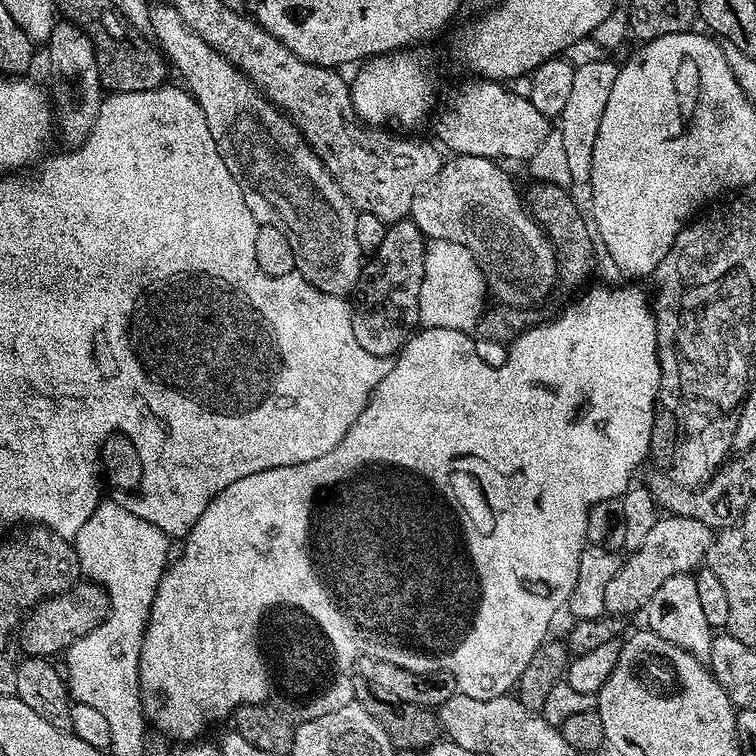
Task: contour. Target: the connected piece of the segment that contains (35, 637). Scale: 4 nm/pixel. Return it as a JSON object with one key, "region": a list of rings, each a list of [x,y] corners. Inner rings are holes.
{"region":[[[91,582],[77,583],[71,592],[63,592],[60,596],[49,596],[41,600],[18,629],[18,644],[25,648],[28,656],[56,658],[68,651],[78,638],[90,634],[108,617],[108,594],[98,584]]]}

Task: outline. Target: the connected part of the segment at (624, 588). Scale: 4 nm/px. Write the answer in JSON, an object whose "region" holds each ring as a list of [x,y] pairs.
{"region":[[[671,514],[661,515],[657,519],[654,530],[650,530],[650,534],[646,534],[646,538],[642,538],[642,546],[638,546],[629,555],[632,557],[621,563],[618,574],[614,574],[614,578],[610,578],[610,583],[607,584],[606,594],[604,595],[605,613],[621,614],[620,612],[636,612],[639,608],[640,611],[647,609],[650,598],[654,598],[658,586],[662,586],[662,582],[666,582],[666,578],[695,573],[705,563],[706,553],[708,547],[712,544],[713,535],[713,529],[694,518]]]}

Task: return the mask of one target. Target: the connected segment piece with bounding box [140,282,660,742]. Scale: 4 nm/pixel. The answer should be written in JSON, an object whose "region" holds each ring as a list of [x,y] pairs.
{"region":[[[624,282],[621,288],[592,288],[589,292],[584,292],[580,300],[576,300],[557,320],[548,320],[545,324],[536,324],[533,328],[525,327],[515,340],[507,345],[508,357],[504,364],[495,368],[492,364],[487,364],[480,357],[480,352],[476,349],[473,338],[467,332],[458,330],[442,330],[441,328],[421,327],[419,331],[408,337],[404,342],[404,347],[400,349],[395,357],[390,371],[382,382],[372,391],[372,399],[369,400],[362,414],[352,423],[346,438],[330,450],[330,454],[322,454],[322,458],[314,458],[314,462],[302,462],[298,466],[278,466],[274,470],[262,470],[226,486],[222,494],[218,494],[202,510],[198,522],[189,530],[186,539],[183,541],[184,549],[180,552],[180,557],[173,559],[169,567],[164,570],[164,577],[156,591],[152,613],[148,619],[148,629],[144,632],[140,660],[140,702],[144,707],[144,715],[147,723],[152,724],[160,732],[165,732],[168,736],[173,736],[176,742],[196,742],[200,736],[215,720],[229,719],[230,714],[235,713],[240,705],[262,705],[271,708],[277,716],[283,717],[284,723],[288,724],[291,733],[296,732],[298,725],[308,722],[312,718],[312,707],[314,702],[325,700],[328,692],[333,686],[338,686],[339,681],[346,681],[348,664],[360,656],[360,651],[370,653],[386,653],[390,658],[404,660],[408,668],[416,671],[425,669],[441,669],[446,674],[450,674],[456,679],[456,687],[459,695],[470,698],[498,698],[509,695],[515,689],[516,683],[520,681],[522,670],[526,670],[526,665],[530,658],[534,658],[534,650],[549,639],[548,627],[552,624],[552,619],[559,614],[567,605],[570,594],[574,590],[574,582],[578,582],[578,566],[580,556],[589,543],[588,538],[588,513],[593,506],[600,506],[603,500],[615,501],[624,495],[633,483],[632,475],[640,468],[640,463],[648,460],[648,447],[650,446],[650,425],[654,422],[654,414],[658,407],[658,397],[660,394],[660,363],[656,353],[656,318],[652,314],[649,297],[644,297],[644,292],[640,288],[635,288],[635,283]]]}

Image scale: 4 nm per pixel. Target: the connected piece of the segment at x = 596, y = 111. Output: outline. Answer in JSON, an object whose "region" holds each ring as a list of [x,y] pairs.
{"region":[[[610,58],[582,63],[575,67],[573,89],[569,101],[559,119],[558,131],[562,138],[563,150],[566,153],[567,169],[575,185],[589,183],[592,177],[594,141],[598,136],[603,111],[610,98],[611,87],[617,78],[619,65]]]}

